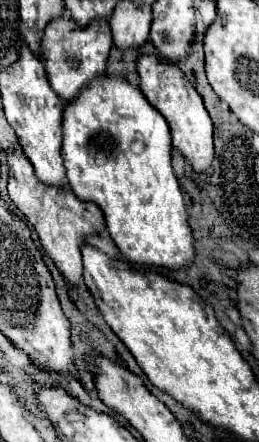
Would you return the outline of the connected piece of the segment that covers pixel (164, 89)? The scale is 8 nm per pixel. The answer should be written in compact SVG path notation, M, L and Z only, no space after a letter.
M140 56L138 58L138 76L140 76L140 90L146 100L166 118L168 126L172 126L172 144L174 148L190 162L196 174L208 170L214 162L214 142L212 142L212 120L202 104L200 94L196 94L190 80L184 72L174 66L158 60L156 56Z

